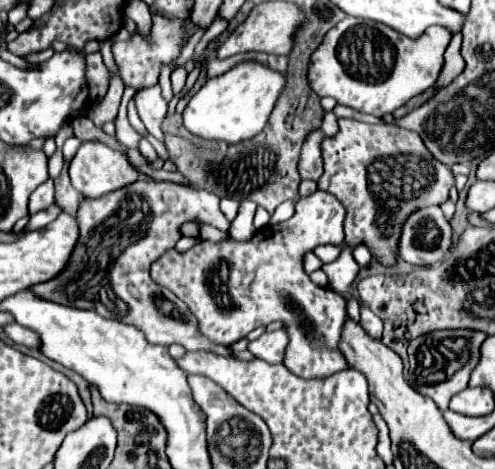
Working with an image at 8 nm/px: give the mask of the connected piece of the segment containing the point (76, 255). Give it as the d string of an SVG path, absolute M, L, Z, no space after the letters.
M137 181L125 189L113 191L105 197L99 199L85 199L79 207L77 213L77 225L79 225L79 239L77 245L73 247L73 253L61 273L57 277L33 285L33 291L37 297L45 297L47 301L57 301L59 305L69 305L77 309L93 309L103 317L117 319L121 323L133 325L139 331L145 333L145 337L155 343L155 345L173 345L179 343L187 351L215 351L219 355L229 355L225 345L215 345L207 337L201 337L197 331L197 319L189 313L187 305L177 299L169 289L159 287L151 277L149 277L149 265L161 257L167 249L175 247L179 241L179 225L185 221L205 221L221 231L227 231L230 222L225 219L217 205L217 195L205 191L205 189L195 189L195 187L183 187L177 183L167 183L167 181Z

